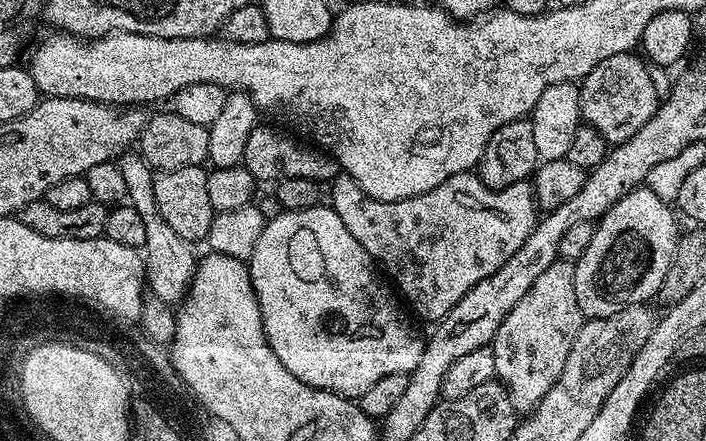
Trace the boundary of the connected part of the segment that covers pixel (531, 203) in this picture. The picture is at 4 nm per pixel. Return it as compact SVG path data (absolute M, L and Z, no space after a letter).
M463 172L426 194L398 202L370 199L354 178L343 174L336 176L330 187L330 206L342 218L342 226L400 283L399 295L412 303L411 311L431 322L443 320L482 278L490 278L502 267L538 223L538 205L528 180L494 189L487 188L479 175Z

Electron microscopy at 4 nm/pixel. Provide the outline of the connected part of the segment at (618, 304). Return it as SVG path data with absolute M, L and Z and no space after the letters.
M641 186L626 193L607 214L600 217L590 238L590 246L586 246L580 259L575 261L574 294L578 294L578 306L585 317L597 320L613 316L655 297L674 258L678 239L675 215L677 216L677 213L670 207L669 201L658 198L658 194L654 194L647 186Z

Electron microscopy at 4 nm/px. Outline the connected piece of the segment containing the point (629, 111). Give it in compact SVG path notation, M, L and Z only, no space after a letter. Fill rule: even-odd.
M635 51L614 54L614 58L598 62L598 66L594 66L578 84L581 117L612 146L634 138L634 134L654 118L662 103L662 92L656 89L656 80L652 77L653 69L636 55Z

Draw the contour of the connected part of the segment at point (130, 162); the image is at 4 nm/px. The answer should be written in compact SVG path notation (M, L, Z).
M139 154L133 156L119 157L118 163L122 170L122 178L126 182L127 203L131 204L134 210L142 217L142 222L146 225L146 242L142 249L142 268L152 273L150 282L151 294L159 297L166 296L174 306L183 301L191 283L192 276L196 273L198 256L191 252L189 241L178 238L174 230L158 214L158 202L154 202L154 182L152 181L154 172L148 167L144 157Z

